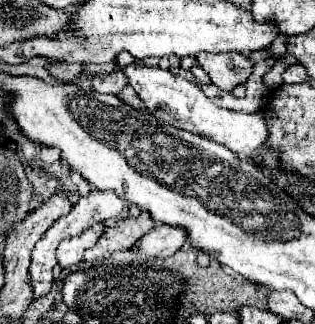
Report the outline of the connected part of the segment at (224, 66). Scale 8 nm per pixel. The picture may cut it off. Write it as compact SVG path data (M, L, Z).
M198 53L198 65L210 75L212 83L224 91L244 83L252 73L252 63L240 53Z

